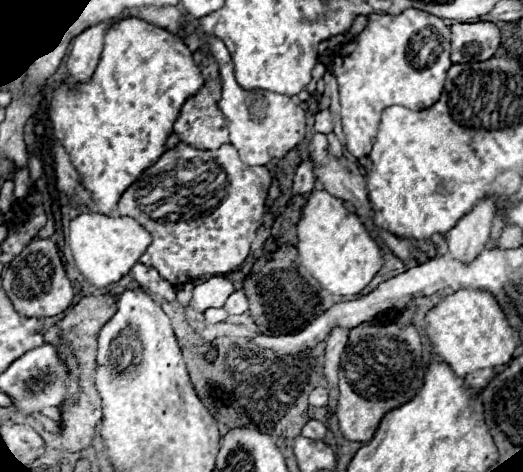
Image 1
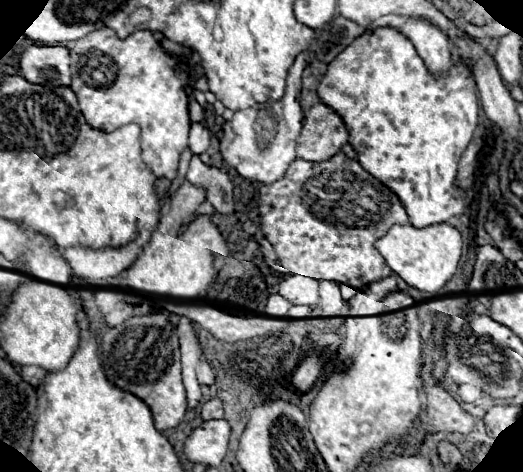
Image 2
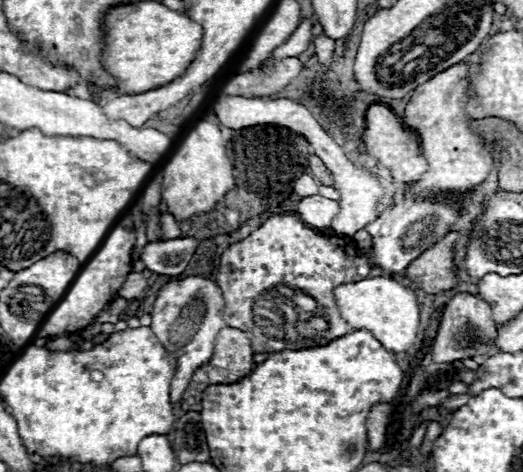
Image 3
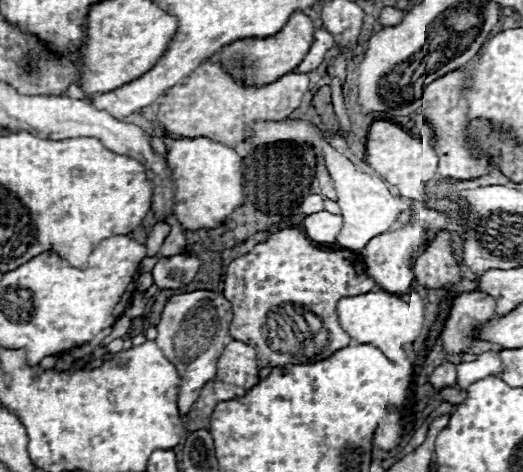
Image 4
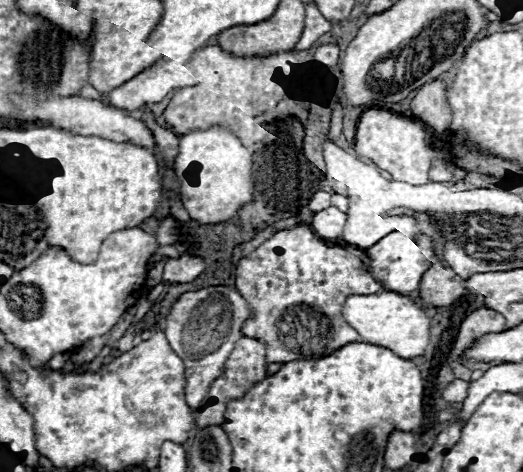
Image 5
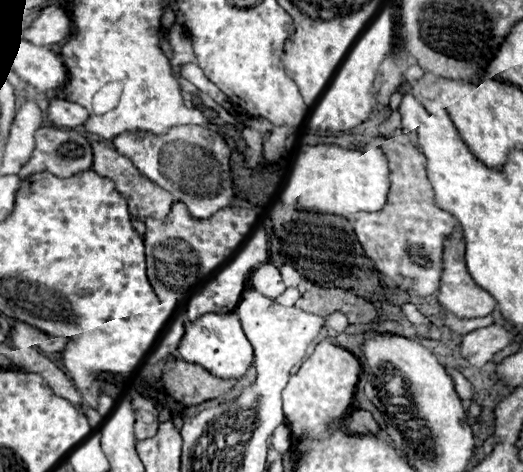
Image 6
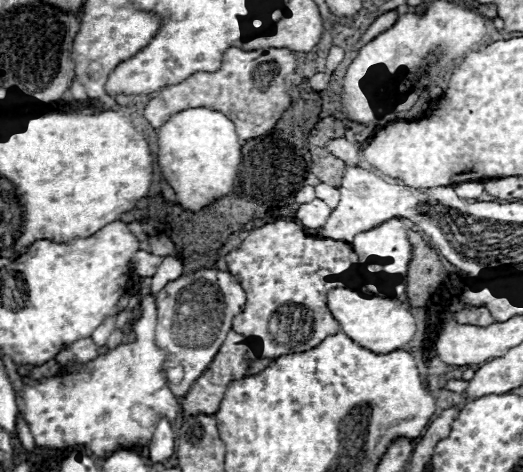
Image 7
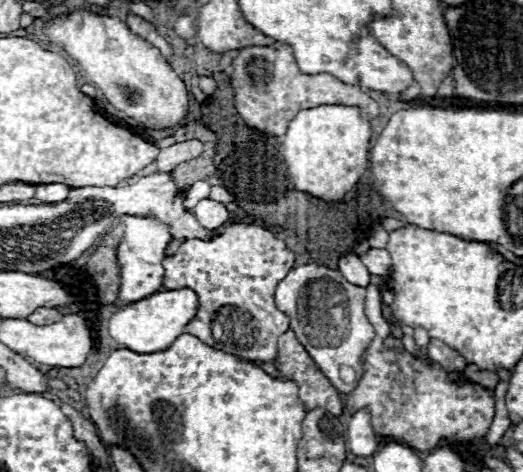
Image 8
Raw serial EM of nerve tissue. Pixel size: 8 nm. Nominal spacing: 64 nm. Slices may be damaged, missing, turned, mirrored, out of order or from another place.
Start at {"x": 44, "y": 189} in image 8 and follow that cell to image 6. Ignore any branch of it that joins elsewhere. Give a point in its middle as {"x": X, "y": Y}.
{"x": 281, "y": 436}

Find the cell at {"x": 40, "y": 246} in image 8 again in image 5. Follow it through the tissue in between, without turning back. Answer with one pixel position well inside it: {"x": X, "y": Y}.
{"x": 504, "y": 233}

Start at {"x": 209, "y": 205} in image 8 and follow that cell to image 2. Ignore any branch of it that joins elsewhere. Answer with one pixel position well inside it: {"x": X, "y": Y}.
{"x": 302, "y": 289}

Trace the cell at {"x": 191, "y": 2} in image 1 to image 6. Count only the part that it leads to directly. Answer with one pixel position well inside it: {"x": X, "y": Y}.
{"x": 65, "y": 114}

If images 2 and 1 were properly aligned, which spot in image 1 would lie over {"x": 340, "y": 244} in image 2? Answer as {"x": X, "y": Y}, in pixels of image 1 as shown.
{"x": 190, "y": 235}

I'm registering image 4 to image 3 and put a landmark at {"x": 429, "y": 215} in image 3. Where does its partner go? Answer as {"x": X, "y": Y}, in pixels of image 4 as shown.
{"x": 436, "y": 211}

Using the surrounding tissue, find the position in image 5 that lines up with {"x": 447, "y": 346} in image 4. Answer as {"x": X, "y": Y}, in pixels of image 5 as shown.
{"x": 456, "y": 361}

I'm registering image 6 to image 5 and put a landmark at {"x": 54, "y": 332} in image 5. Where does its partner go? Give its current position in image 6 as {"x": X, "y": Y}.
{"x": 208, "y": 17}

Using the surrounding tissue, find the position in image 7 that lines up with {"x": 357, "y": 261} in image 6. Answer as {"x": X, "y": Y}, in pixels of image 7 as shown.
{"x": 281, "y": 133}

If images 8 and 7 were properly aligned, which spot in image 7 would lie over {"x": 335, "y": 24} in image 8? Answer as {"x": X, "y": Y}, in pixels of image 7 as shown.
{"x": 187, "y": 24}

